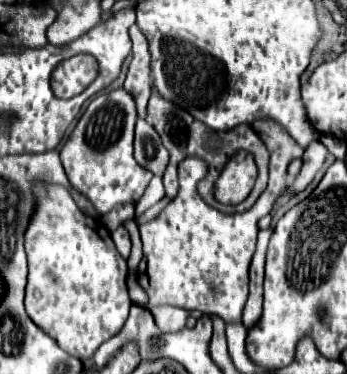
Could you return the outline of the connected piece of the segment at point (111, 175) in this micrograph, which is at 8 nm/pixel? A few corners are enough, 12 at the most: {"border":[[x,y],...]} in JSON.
{"border":[[135,99],[89,103],[61,149],[99,217],[153,177],[133,157]]}

